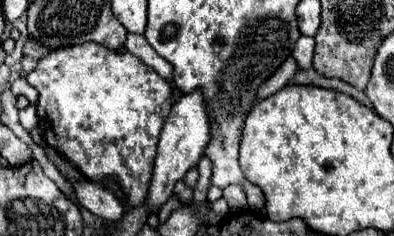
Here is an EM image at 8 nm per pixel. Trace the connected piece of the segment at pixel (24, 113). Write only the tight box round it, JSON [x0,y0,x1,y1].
[19,106,39,132]

